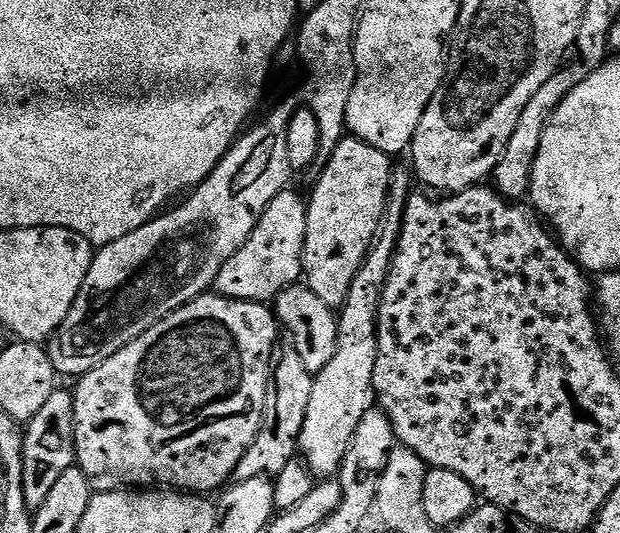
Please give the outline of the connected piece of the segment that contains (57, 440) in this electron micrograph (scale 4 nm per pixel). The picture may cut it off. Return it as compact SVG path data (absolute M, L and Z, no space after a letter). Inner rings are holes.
M58 388L51 392L47 404L39 411L23 430L25 447L23 456L23 486L25 499L30 508L41 506L51 488L55 488L63 472L74 469L77 461L77 445L75 444L75 404L69 390Z

